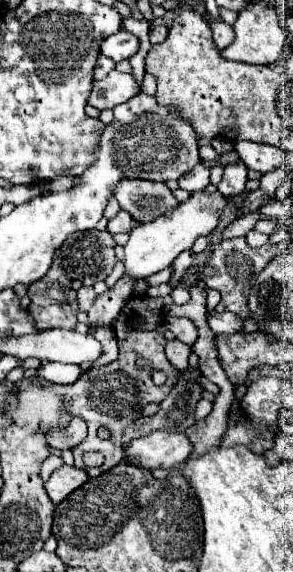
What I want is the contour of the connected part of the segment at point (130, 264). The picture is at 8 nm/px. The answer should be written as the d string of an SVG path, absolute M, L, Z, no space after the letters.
M199 190L199 192L193 192L177 208L169 210L169 214L155 218L151 222L145 222L145 224L137 224L129 234L127 246L123 248L125 250L125 274L129 274L133 278L147 278L147 276L171 266L173 260L183 250L193 248L193 244L199 236L207 236L217 228L221 212L225 210L229 200L231 198L221 196L217 192L209 194L205 190Z

